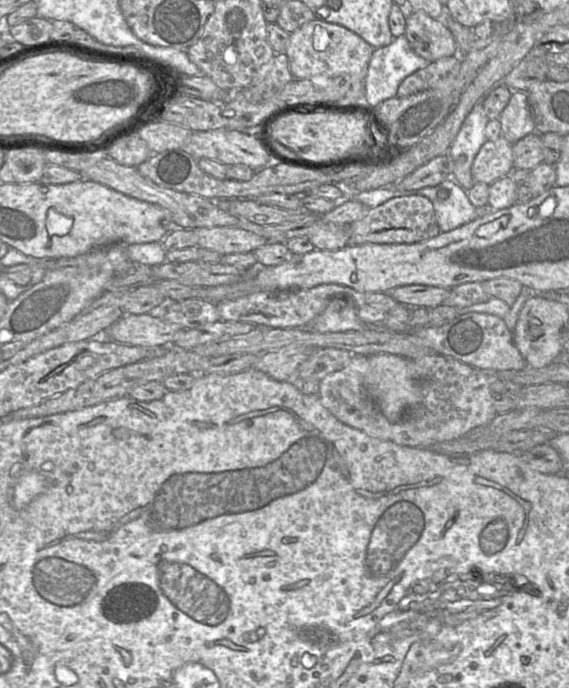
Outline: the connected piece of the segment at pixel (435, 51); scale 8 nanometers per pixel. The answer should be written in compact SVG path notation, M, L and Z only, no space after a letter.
M424 11L407 12L404 35L413 51L430 62L443 57L458 55L458 46L449 28L441 19L432 18Z

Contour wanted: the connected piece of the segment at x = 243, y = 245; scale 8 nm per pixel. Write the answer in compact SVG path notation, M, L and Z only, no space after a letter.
M239 226L200 227L193 229L197 237L197 247L206 248L219 254L238 254L254 252L265 245L264 238Z

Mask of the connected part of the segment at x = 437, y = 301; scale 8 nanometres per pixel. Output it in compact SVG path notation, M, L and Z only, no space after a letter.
M406 285L390 291L391 297L398 303L408 307L423 307L433 309L443 304L450 288Z

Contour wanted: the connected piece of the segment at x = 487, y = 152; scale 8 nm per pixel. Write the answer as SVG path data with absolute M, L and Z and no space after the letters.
M502 135L497 140L486 140L472 163L474 181L490 185L510 175L515 169L512 148L513 144Z

